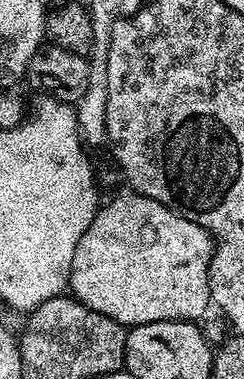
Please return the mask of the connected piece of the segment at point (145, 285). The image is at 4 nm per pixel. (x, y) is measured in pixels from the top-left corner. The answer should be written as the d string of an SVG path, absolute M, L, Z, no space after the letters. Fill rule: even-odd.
M138 194L119 196L102 205L99 213L89 222L89 230L81 234L77 250L73 250L70 295L76 300L105 314L124 326L161 322L162 320L202 321L207 308L212 307L209 286L209 262L215 253L211 235L197 222L189 222L181 214L169 210L153 198Z

